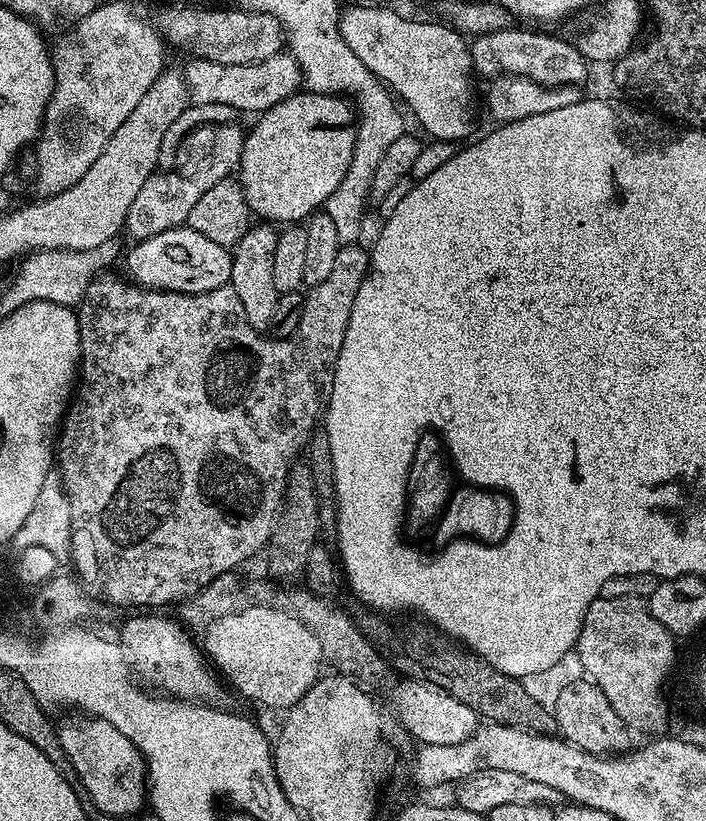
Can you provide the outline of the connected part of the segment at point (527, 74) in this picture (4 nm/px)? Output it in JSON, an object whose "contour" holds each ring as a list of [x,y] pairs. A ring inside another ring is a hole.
{"contour":[[[509,26],[482,34],[471,41],[472,67],[487,78],[497,76],[521,76],[530,82],[538,82],[547,88],[567,84],[583,85],[588,76],[589,61],[585,60],[575,43],[570,44],[558,36],[546,36],[545,31],[531,32],[528,26]]]}

